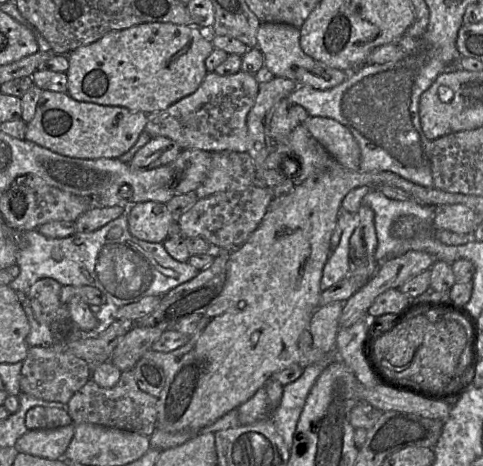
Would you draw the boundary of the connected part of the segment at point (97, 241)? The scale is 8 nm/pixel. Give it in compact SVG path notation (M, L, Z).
M128 212L110 221L102 228L87 233L75 233L66 238L47 238L39 230L18 232L18 259L16 265L20 273L8 286L19 292L21 305L30 323L30 332L26 338L29 346L37 347L56 342L56 337L50 328L40 323L34 316L26 294L30 287L40 279L52 278L62 286L92 286L106 295L108 303L101 305L101 312L95 313L103 325L110 325L115 320L119 307L139 301L146 296L163 296L178 285L194 278L200 270L188 262L179 262L169 255L162 243L151 243L134 237L128 229Z

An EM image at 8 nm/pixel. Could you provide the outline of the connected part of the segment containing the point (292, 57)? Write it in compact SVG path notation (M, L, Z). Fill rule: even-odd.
M262 22L257 31L257 47L263 54L264 65L278 77L297 81L297 69L311 69L316 62L301 49L300 29L287 23Z

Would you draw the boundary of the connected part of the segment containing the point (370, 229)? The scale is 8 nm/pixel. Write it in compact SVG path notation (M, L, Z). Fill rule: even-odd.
M361 205L358 214L358 226L349 242L349 276L354 278L371 278L380 263L375 258L378 245L375 214L367 205Z

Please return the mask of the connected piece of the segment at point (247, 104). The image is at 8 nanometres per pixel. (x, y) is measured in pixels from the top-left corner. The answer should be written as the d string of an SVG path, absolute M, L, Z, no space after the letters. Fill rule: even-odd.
M239 71L231 75L208 72L199 88L168 108L147 114L145 130L150 136L167 137L182 150L199 149L208 152L247 152L247 116L256 102L259 83L255 75Z

